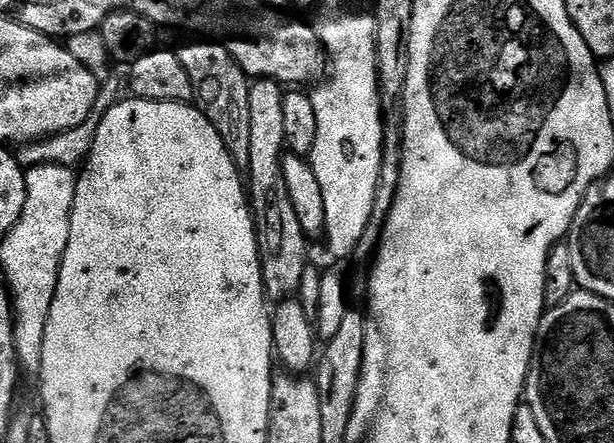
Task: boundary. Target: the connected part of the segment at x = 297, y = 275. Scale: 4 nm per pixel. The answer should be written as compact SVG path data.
M257 79L249 86L247 104L251 110L251 155L249 156L249 204L253 211L253 225L257 229L257 250L261 256L261 274L265 280L265 292L268 300L280 303L292 298L298 292L304 268L310 265L310 238L305 236L303 227L299 227L299 219L295 216L295 203L291 203L291 195L287 195L287 179L283 179L283 158L287 156L285 136L283 135L283 99L286 90L280 81Z

